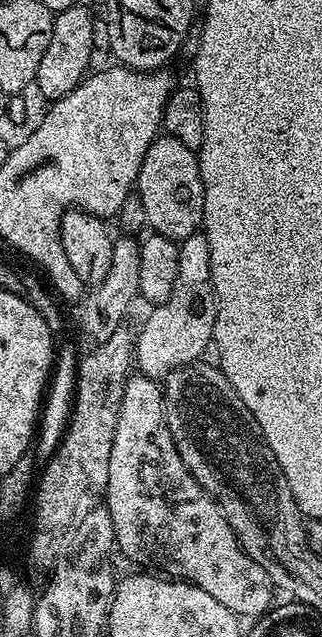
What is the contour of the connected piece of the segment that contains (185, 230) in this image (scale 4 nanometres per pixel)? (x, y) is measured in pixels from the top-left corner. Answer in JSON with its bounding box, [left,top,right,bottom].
[136,135,203,241]

